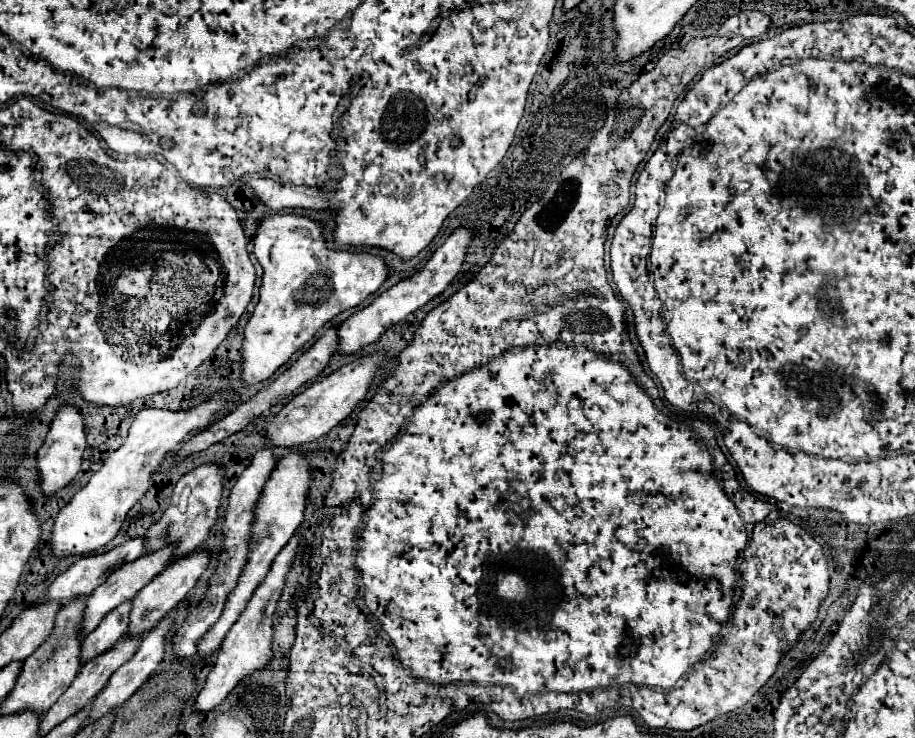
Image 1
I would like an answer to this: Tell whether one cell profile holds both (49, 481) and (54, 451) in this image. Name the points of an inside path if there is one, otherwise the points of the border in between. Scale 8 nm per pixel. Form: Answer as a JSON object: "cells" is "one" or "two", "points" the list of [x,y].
{"cells":"one","points":[[49,475]]}

